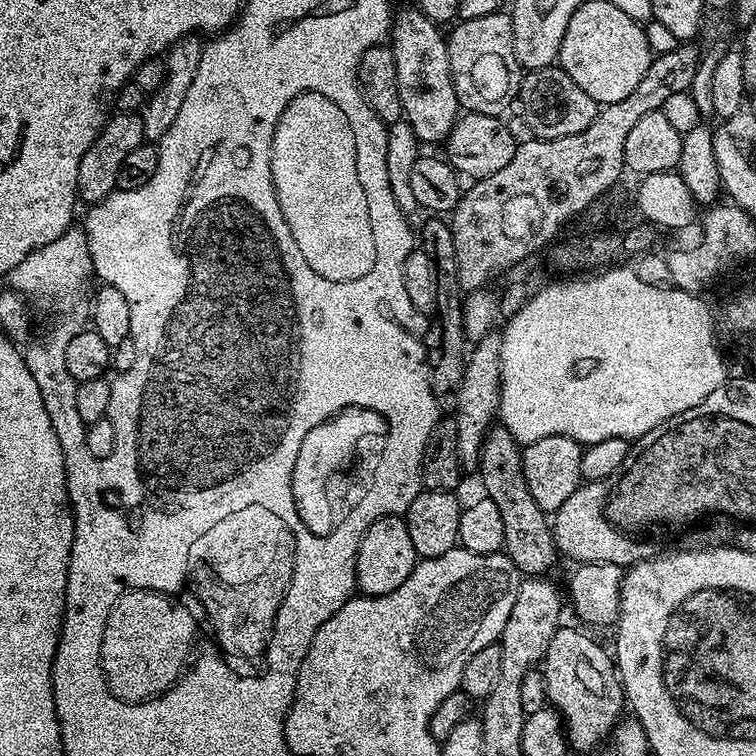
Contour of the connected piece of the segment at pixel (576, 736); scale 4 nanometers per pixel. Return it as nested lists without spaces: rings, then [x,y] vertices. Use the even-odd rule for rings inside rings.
[[[562,626],[554,634],[554,638],[550,638],[550,646],[546,650],[542,661],[542,671],[544,673],[544,681],[546,682],[546,694],[548,695],[547,703],[551,707],[555,708],[560,714],[560,719],[564,725],[564,731],[566,733],[566,739],[568,741],[569,749],[575,750],[577,748],[580,752],[588,752],[591,748],[599,749],[601,745],[605,743],[612,735],[613,728],[621,721],[622,713],[620,711],[625,711],[626,701],[624,698],[624,686],[620,682],[620,673],[617,672],[616,666],[613,660],[613,657],[610,655],[609,649],[608,652],[595,640],[592,636],[587,636],[584,632],[579,632],[576,628],[568,628],[568,626]]]

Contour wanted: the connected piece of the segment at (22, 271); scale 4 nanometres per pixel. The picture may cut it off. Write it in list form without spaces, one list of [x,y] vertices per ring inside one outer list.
[[[73,226],[68,228],[54,242],[44,247],[36,248],[18,264],[8,271],[6,277],[7,287],[11,291],[23,296],[29,301],[34,300],[40,309],[55,312],[61,318],[58,326],[54,327],[51,334],[45,340],[40,340],[32,348],[23,349],[24,361],[34,374],[34,383],[38,385],[38,391],[42,394],[42,402],[46,402],[46,414],[50,414],[50,423],[54,426],[54,434],[58,434],[58,446],[62,446],[62,458],[76,458],[84,456],[88,452],[86,446],[86,426],[82,418],[78,418],[78,402],[76,401],[77,381],[72,379],[70,370],[66,370],[66,358],[64,351],[67,343],[74,338],[75,334],[85,331],[88,322],[87,297],[84,298],[84,290],[89,278],[92,278],[92,259],[90,258],[89,243],[81,227]]]

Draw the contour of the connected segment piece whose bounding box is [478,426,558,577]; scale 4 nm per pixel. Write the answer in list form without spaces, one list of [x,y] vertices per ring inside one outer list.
[[[494,426],[486,434],[480,451],[478,473],[484,483],[483,495],[498,506],[502,513],[503,551],[510,557],[524,576],[544,576],[548,574],[556,560],[555,540],[552,537],[552,525],[549,517],[534,502],[530,486],[526,486],[526,474],[522,468],[522,446],[503,426]]]

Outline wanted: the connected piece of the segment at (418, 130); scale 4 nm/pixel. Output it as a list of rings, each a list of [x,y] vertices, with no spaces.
[[[419,7],[397,11],[392,21],[390,47],[394,66],[398,66],[398,98],[402,102],[403,119],[407,120],[421,145],[447,141],[462,109],[450,74],[450,58],[445,33],[430,22]]]

